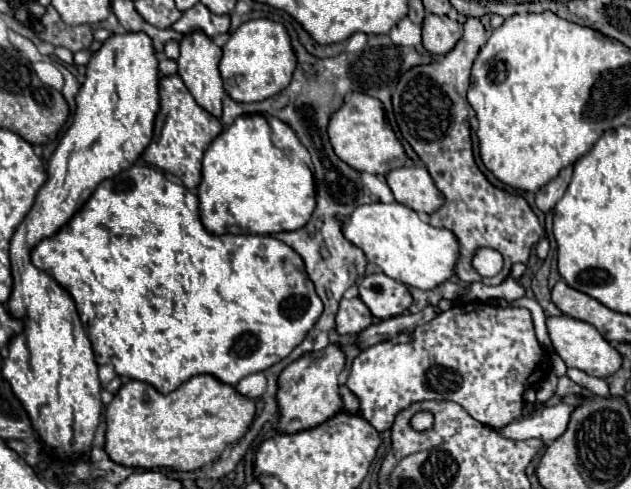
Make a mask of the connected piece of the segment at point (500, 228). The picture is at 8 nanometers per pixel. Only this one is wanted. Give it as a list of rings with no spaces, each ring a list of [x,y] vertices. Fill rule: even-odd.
[[[469,18],[465,22],[465,32],[457,46],[439,62],[407,70],[399,78],[391,100],[401,136],[425,162],[435,186],[445,196],[443,206],[429,214],[429,224],[435,228],[447,228],[457,236],[459,258],[455,264],[455,276],[463,284],[483,280],[491,286],[497,286],[509,276],[511,266],[515,262],[529,260],[531,248],[537,244],[541,236],[541,224],[521,196],[503,192],[489,184],[473,158],[469,124],[471,106],[467,102],[467,88],[473,60],[483,44],[485,30],[481,22],[477,18]],[[481,246],[495,248],[497,252],[501,252],[505,260],[503,270],[493,278],[481,278],[471,266],[473,252]]]

